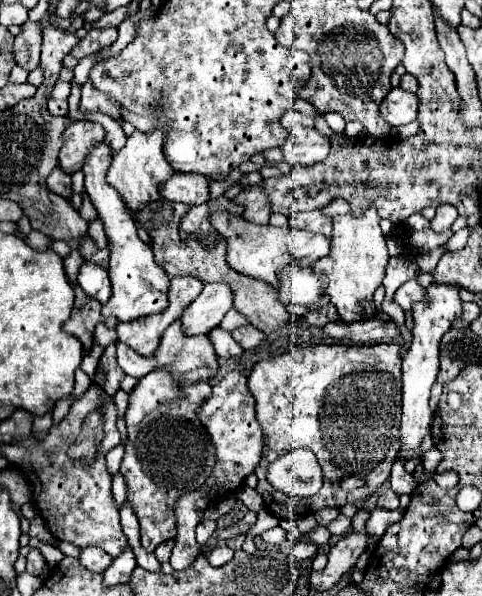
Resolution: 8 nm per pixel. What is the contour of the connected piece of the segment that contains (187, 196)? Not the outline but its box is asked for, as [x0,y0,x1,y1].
[159,172,211,206]

